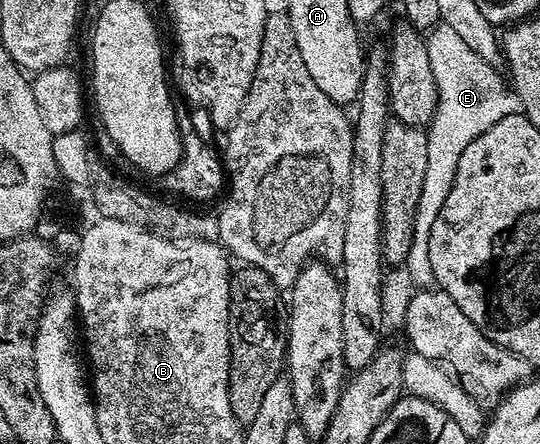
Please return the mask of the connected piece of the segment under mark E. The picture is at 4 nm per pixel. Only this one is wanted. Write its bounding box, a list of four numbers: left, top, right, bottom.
[403,25,522,281]

